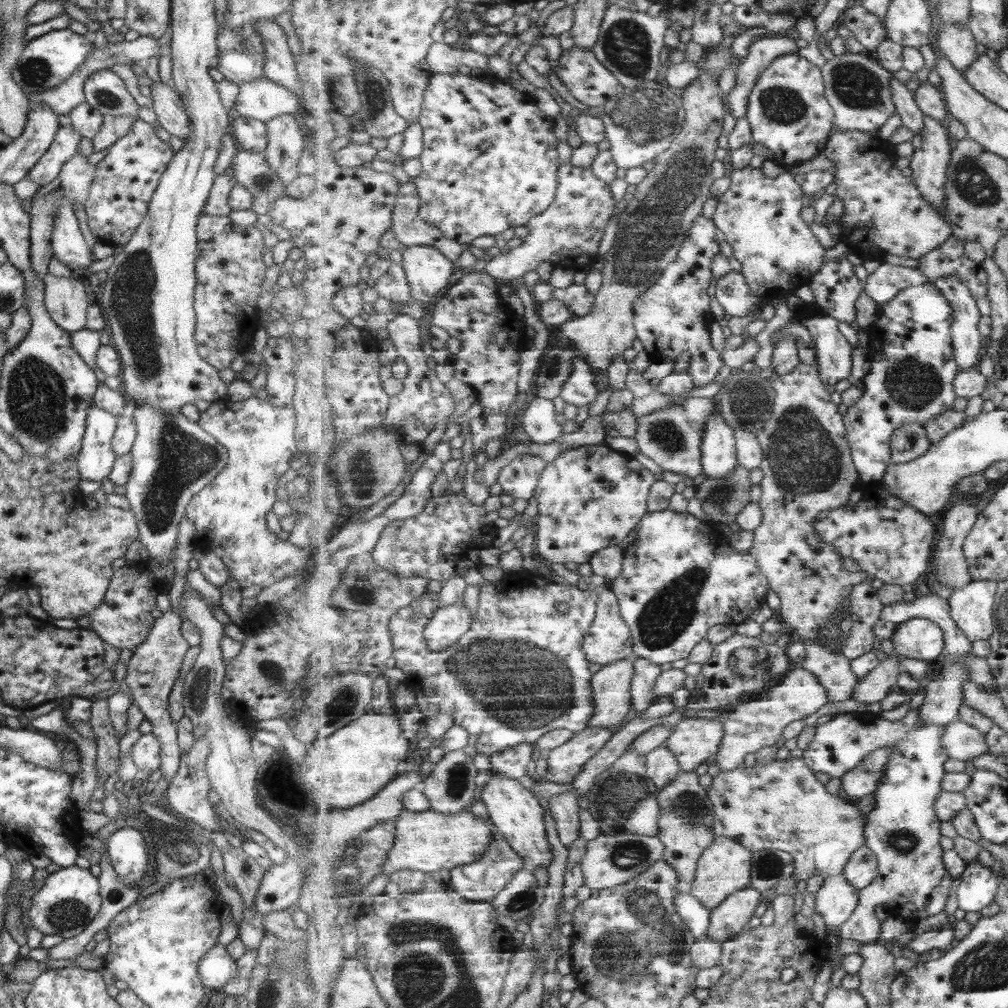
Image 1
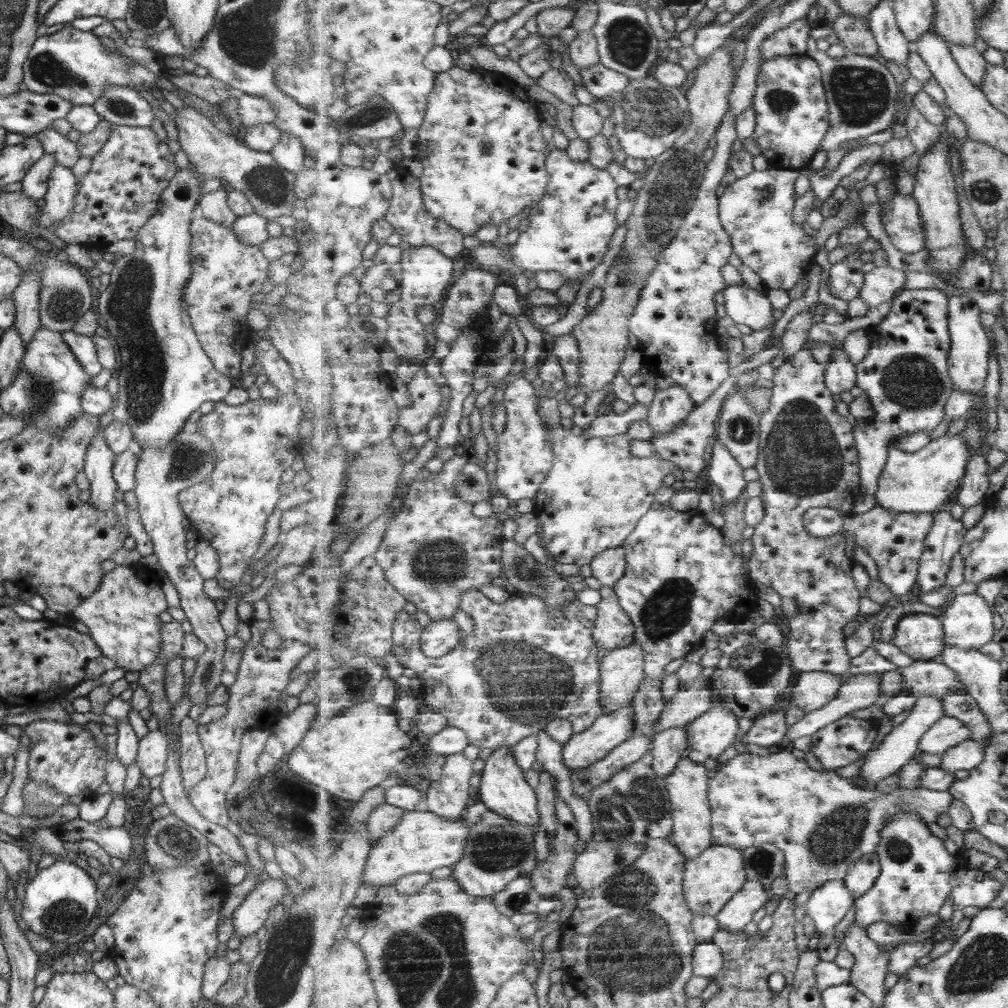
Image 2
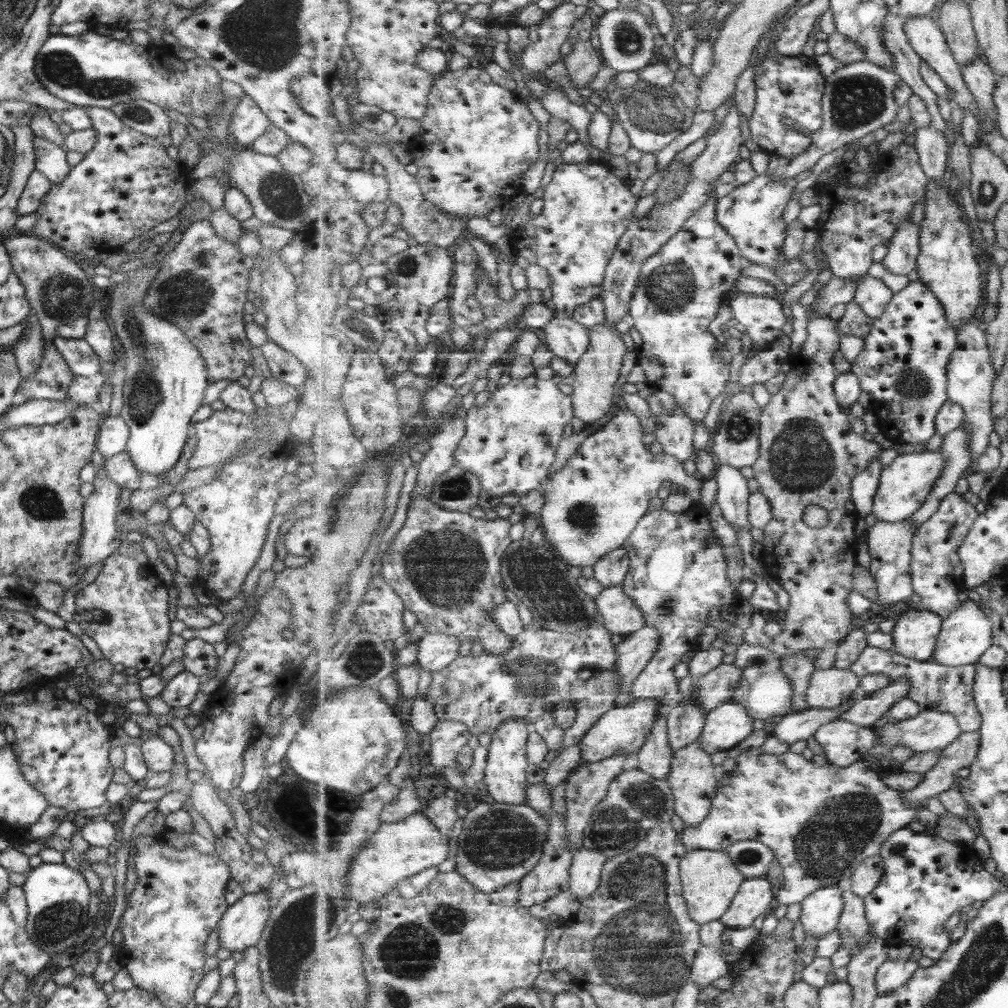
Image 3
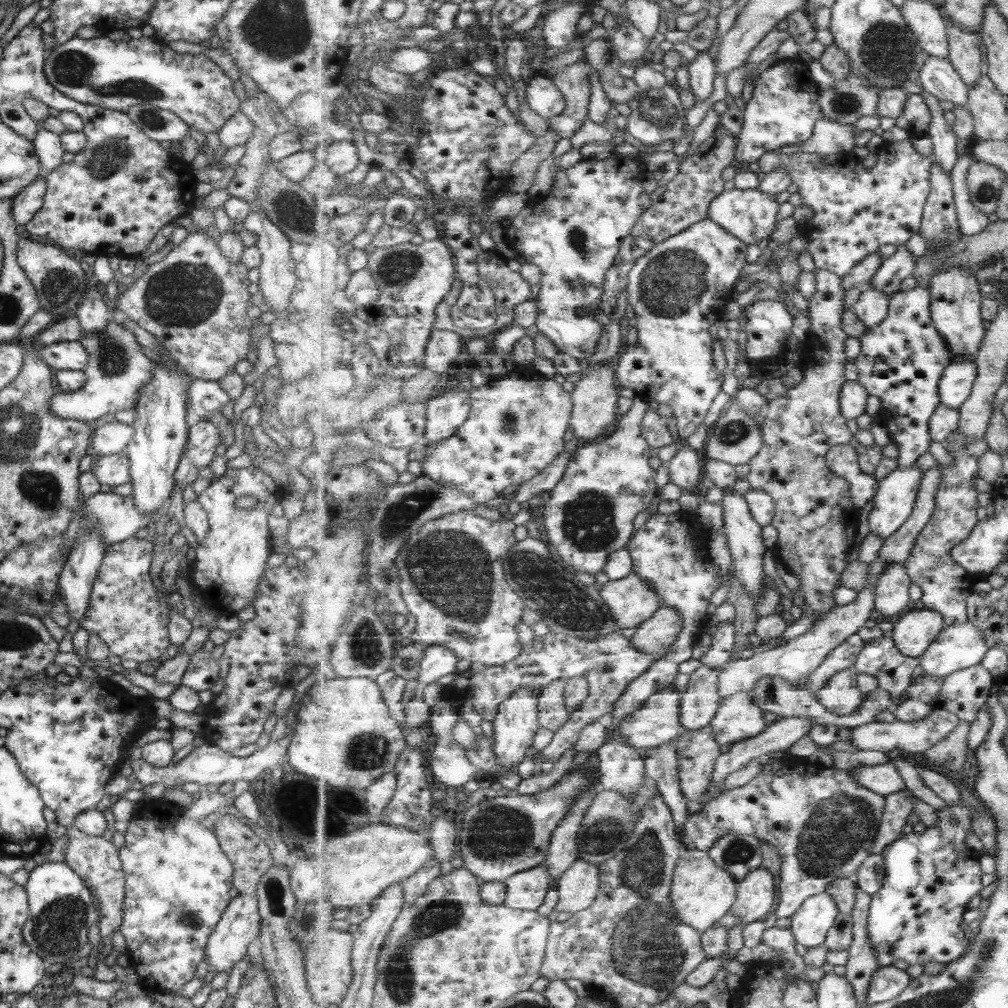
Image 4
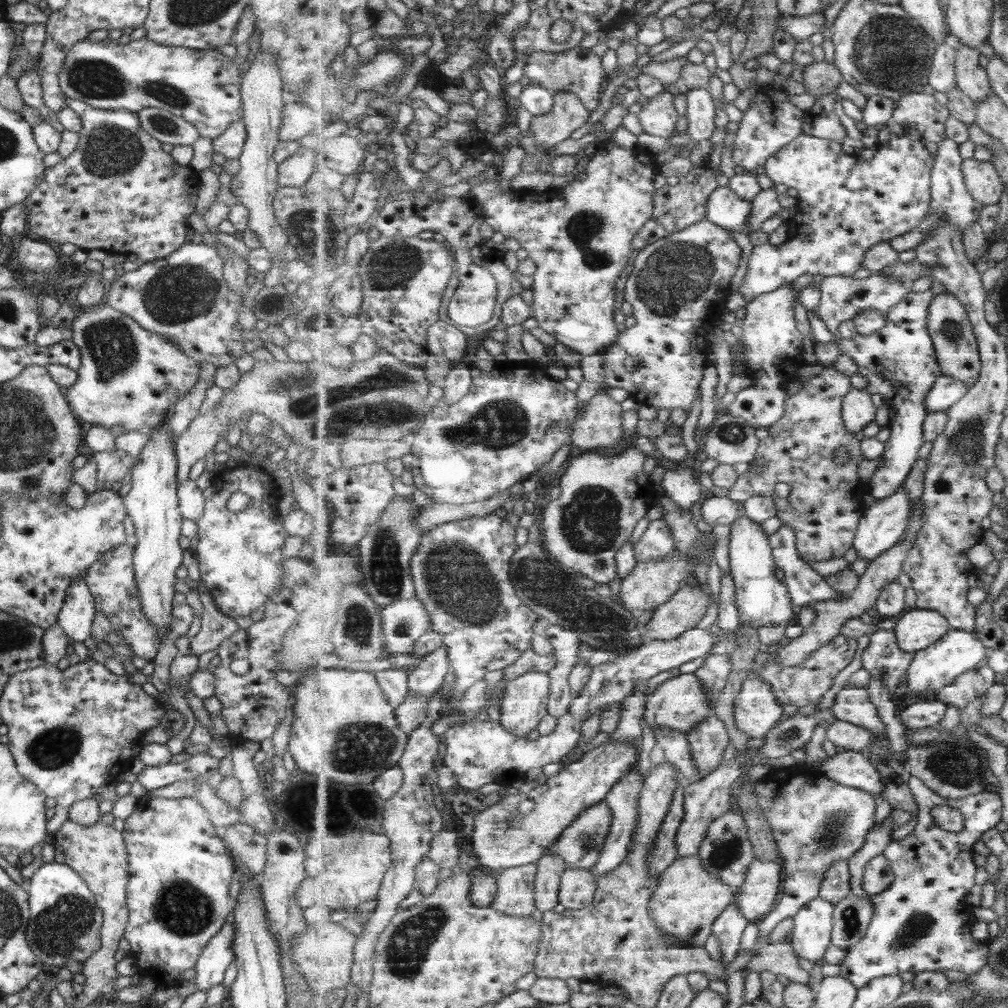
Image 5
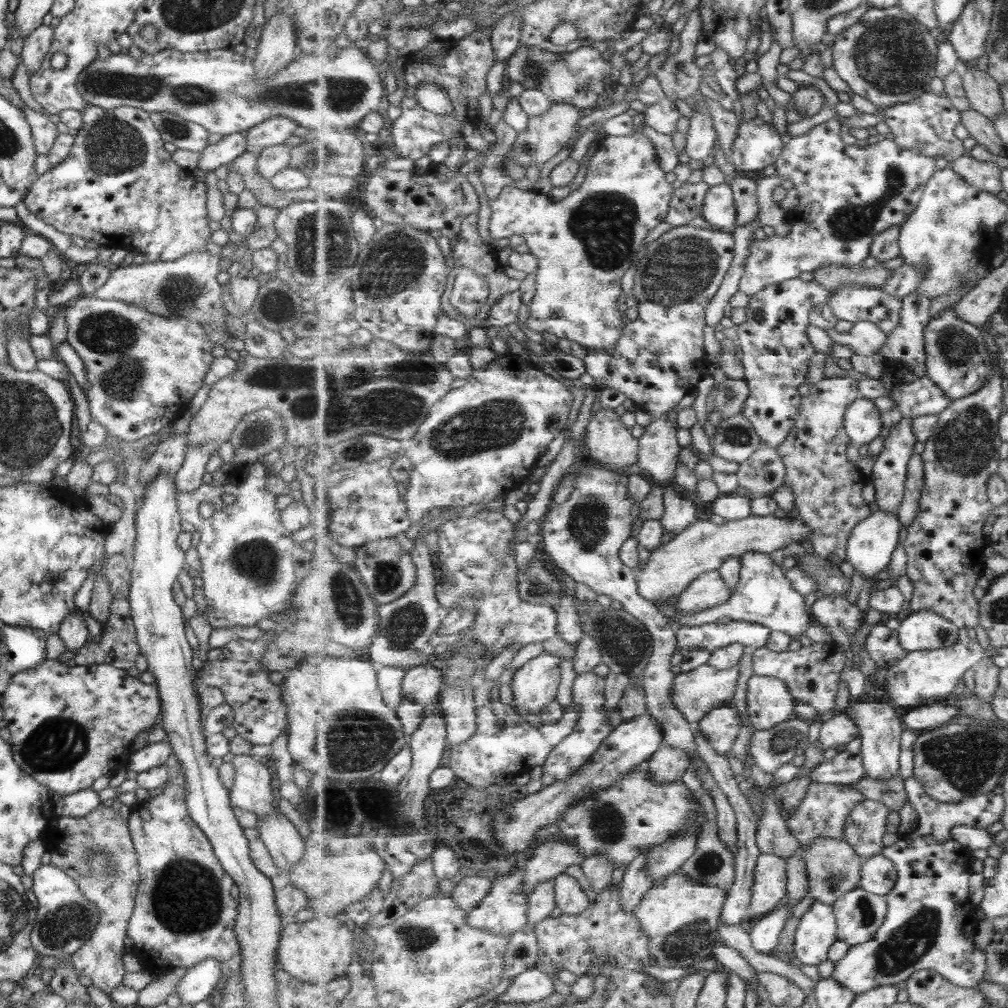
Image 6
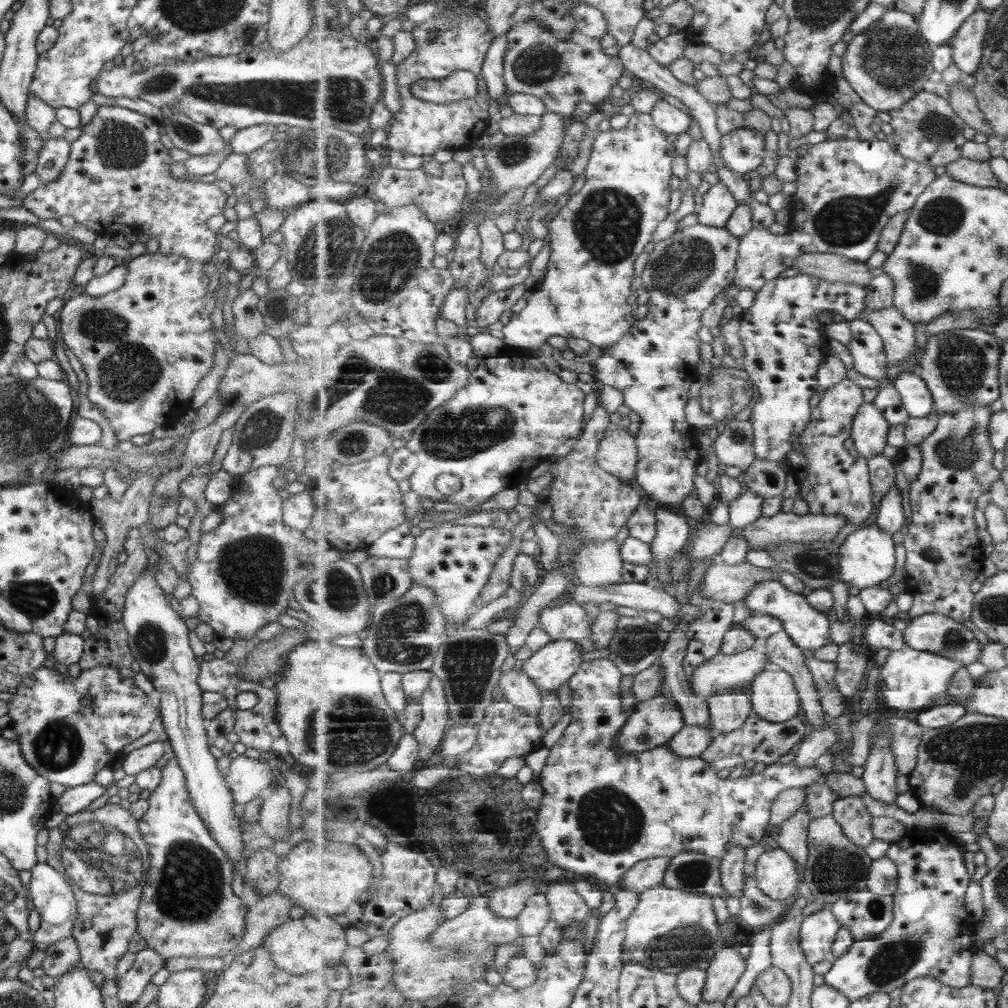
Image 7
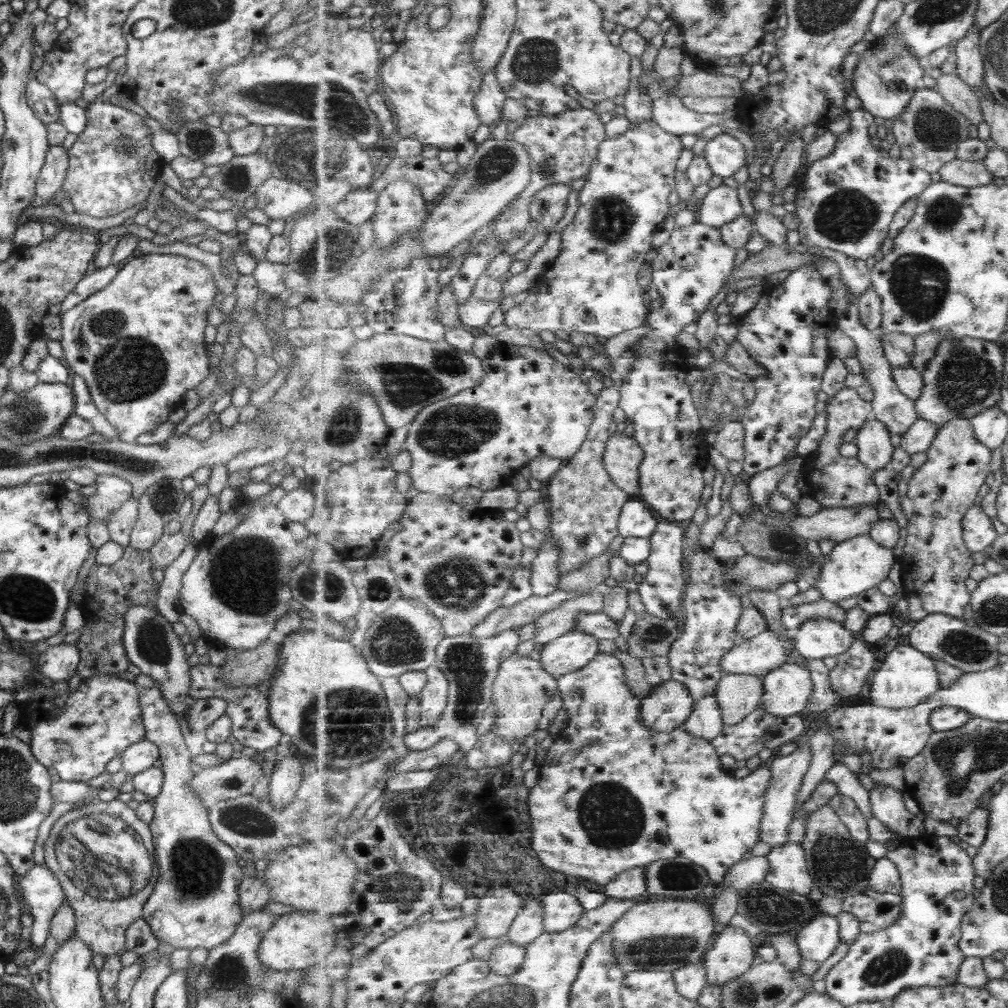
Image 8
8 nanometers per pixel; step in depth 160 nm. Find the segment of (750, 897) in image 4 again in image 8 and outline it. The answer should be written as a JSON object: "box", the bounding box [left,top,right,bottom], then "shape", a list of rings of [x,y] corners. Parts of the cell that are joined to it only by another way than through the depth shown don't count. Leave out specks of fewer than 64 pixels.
{"box":[766,842,817,896],"shape":[[[789,842],[776,846],[766,857],[771,865],[767,883],[803,896],[808,896],[811,888],[817,886],[811,876],[803,845]]]}

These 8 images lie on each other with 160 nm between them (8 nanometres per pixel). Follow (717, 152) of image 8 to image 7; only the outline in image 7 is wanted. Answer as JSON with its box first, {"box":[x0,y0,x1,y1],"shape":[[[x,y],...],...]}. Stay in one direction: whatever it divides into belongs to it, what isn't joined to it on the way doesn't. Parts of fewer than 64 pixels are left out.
{"box":[721,127,769,174],"shape":[[[739,127],[723,135],[721,156],[725,164],[739,174],[757,170],[769,156],[764,135],[755,129]]]}

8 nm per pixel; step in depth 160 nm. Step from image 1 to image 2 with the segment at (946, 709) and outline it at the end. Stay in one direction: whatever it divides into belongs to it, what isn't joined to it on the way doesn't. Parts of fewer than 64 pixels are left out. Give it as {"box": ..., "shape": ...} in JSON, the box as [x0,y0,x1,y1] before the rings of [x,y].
{"box":[860,696,945,783],"shape":[[[920,696],[916,700],[916,705],[910,710],[908,717],[895,728],[893,728],[876,749],[866,754],[864,763],[860,768],[860,776],[867,782],[878,783],[880,780],[899,772],[916,753],[920,750],[920,740],[926,732],[938,720],[945,716],[944,702],[938,696]]]}

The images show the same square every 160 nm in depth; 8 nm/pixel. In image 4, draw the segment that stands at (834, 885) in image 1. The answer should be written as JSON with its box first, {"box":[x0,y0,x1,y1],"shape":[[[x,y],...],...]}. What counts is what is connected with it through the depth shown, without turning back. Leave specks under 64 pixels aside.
{"box":[790,892,839,948],"shape":[[[827,892],[810,897],[791,918],[790,930],[795,942],[805,948],[825,944],[834,926],[839,908]]]}

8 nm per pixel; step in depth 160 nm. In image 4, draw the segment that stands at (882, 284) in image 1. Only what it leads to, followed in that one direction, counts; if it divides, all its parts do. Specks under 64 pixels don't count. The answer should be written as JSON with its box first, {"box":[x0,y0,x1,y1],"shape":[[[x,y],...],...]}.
{"box":[851,283,890,328],"shape":[[[869,283],[862,289],[857,302],[851,308],[869,328],[882,323],[887,318],[890,298],[875,285]]]}

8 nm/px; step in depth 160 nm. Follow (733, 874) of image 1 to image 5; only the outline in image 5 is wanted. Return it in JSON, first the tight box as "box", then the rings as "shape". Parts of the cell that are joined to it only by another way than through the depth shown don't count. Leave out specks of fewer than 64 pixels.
{"box":[649,854,735,948],"shape":[[[699,854],[677,857],[661,876],[659,887],[649,903],[649,914],[669,938],[703,948],[713,934],[714,923],[733,903],[735,896],[735,888],[705,870]]]}

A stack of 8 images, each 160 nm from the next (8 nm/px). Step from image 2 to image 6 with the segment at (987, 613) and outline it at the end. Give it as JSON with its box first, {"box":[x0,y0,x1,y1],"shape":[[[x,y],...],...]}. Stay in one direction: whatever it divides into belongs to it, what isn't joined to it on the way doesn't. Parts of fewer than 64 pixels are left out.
{"box":[882,627,987,710],"shape":[[[959,627],[959,642],[956,645],[942,649],[908,651],[903,660],[892,664],[891,668],[882,673],[882,687],[893,704],[908,710],[947,701],[959,686],[965,672],[975,669],[987,654],[987,650],[977,642],[977,634],[973,628]]]}

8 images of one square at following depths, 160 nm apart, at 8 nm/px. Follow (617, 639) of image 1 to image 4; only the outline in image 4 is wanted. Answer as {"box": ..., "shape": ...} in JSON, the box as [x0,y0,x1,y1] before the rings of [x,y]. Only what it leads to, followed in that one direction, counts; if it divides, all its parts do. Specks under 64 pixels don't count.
{"box":[600,572,663,628],"shape":[[[634,572],[621,580],[608,580],[600,593],[621,628],[638,628],[663,605],[650,582]]]}

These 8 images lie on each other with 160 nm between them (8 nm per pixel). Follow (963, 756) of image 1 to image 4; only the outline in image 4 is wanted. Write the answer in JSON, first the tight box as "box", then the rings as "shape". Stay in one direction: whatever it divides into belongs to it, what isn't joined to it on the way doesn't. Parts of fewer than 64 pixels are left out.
{"box":[849,708,960,757],"shape":[[[944,708],[933,709],[924,719],[913,722],[871,722],[850,728],[853,731],[852,740],[849,740],[857,750],[883,751],[901,750],[912,757],[918,757],[920,754],[929,750],[932,746],[939,744],[946,736],[949,736],[960,725],[960,718],[953,710]]]}

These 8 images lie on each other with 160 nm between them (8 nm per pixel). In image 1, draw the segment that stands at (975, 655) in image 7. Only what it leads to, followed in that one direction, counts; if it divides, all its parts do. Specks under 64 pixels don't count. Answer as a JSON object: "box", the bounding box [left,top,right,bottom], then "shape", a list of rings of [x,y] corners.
{"box":[891,618,946,663],"shape":[[[926,618],[899,624],[891,641],[899,655],[932,663],[938,663],[946,650],[942,627]]]}

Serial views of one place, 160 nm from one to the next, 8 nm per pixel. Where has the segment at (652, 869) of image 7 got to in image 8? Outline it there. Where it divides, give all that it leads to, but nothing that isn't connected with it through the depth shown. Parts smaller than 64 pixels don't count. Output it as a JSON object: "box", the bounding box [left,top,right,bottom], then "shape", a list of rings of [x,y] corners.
{"box":[603,867,647,900],"shape":[[[637,867],[619,874],[618,878],[609,885],[603,886],[606,898],[629,900],[647,892],[645,882],[645,867]]]}

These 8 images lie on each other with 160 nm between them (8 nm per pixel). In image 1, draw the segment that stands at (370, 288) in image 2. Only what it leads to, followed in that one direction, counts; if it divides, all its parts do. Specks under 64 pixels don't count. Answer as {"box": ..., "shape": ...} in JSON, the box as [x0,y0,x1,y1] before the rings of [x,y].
{"box":[373,263,413,302],"shape":[[[393,263],[387,274],[377,279],[373,288],[380,297],[388,298],[393,302],[413,301],[412,288],[401,263]]]}

